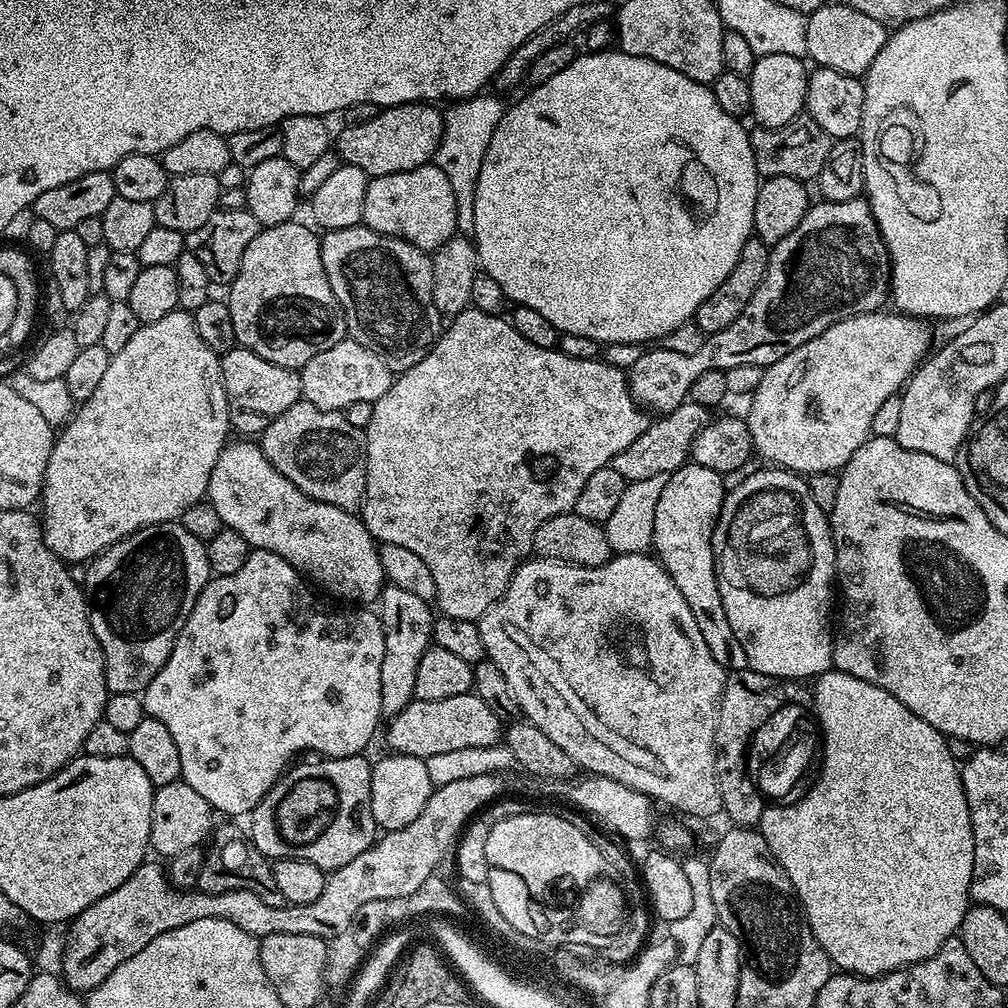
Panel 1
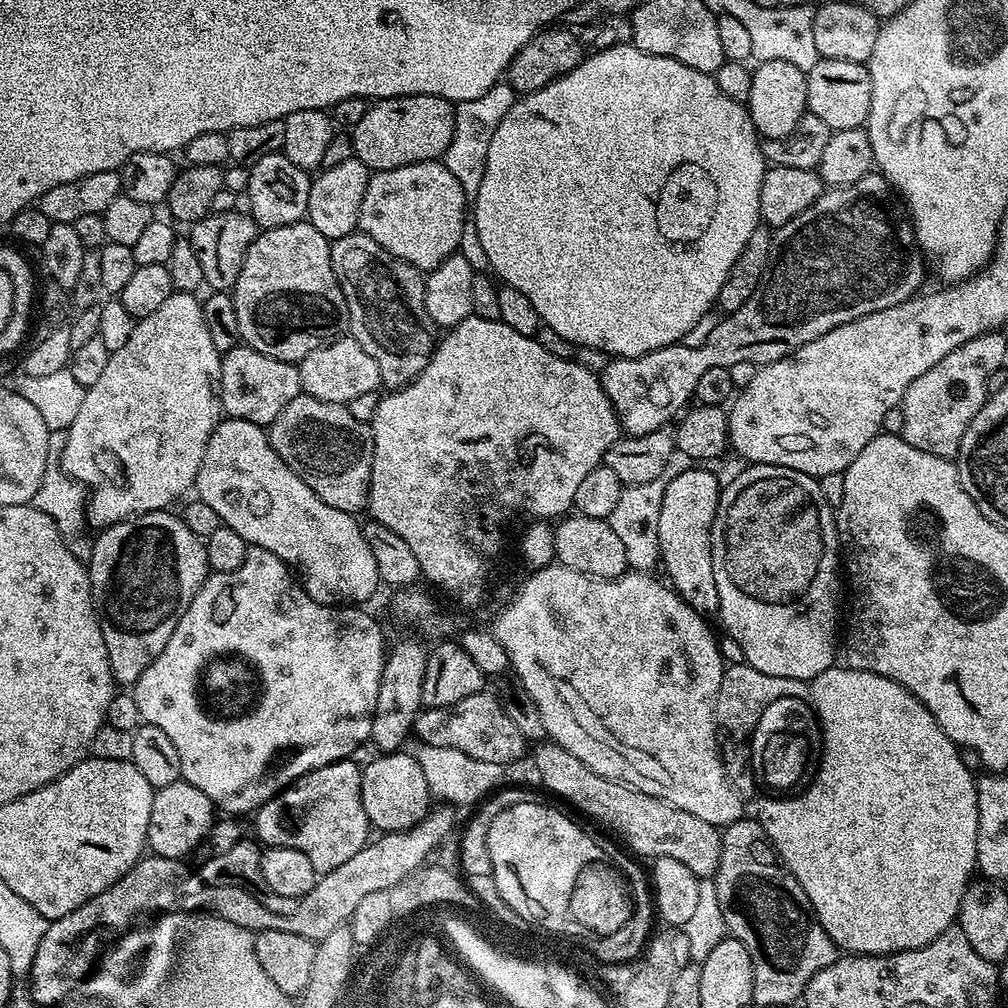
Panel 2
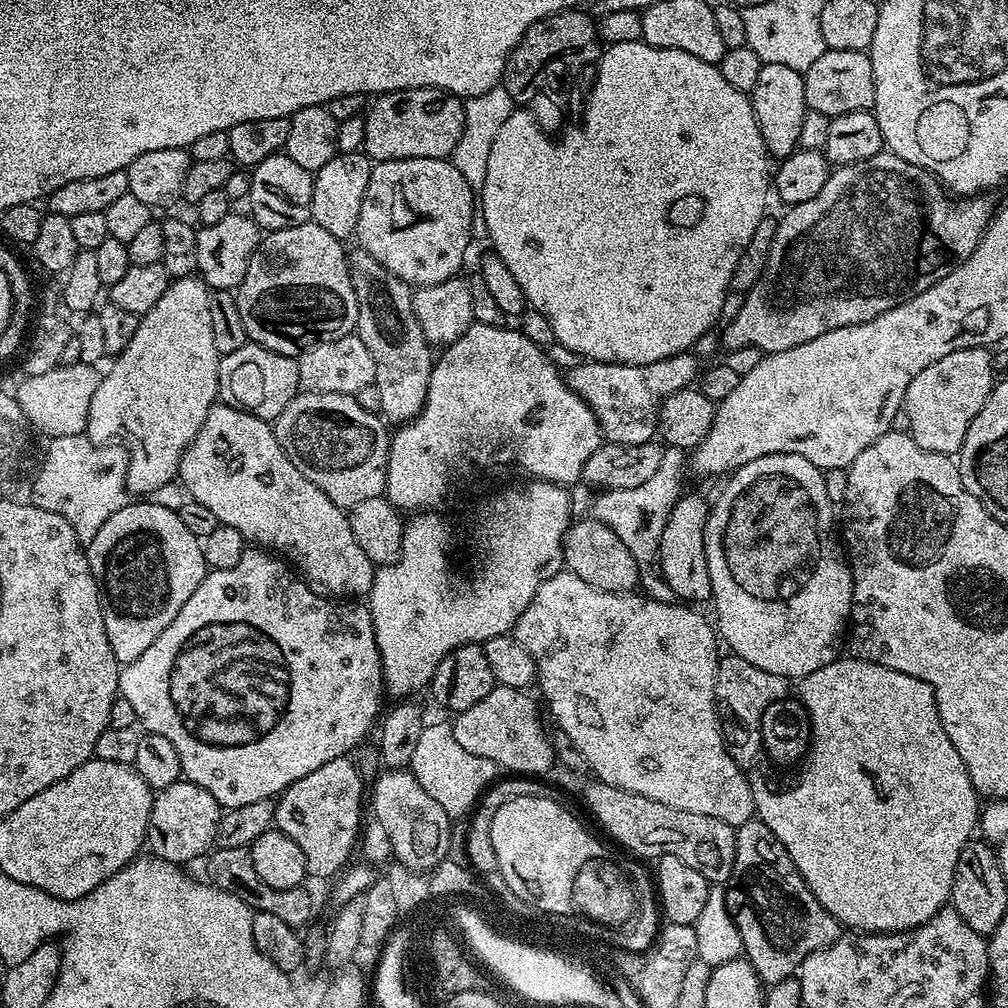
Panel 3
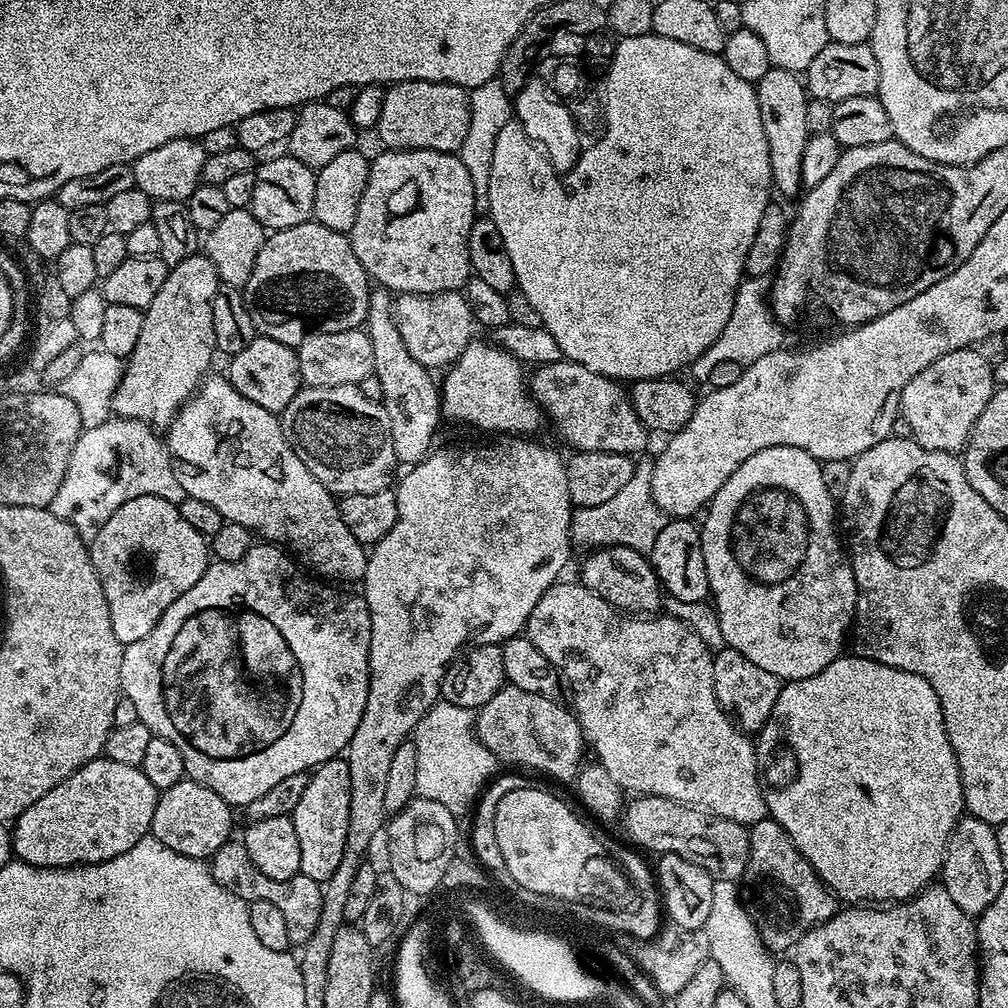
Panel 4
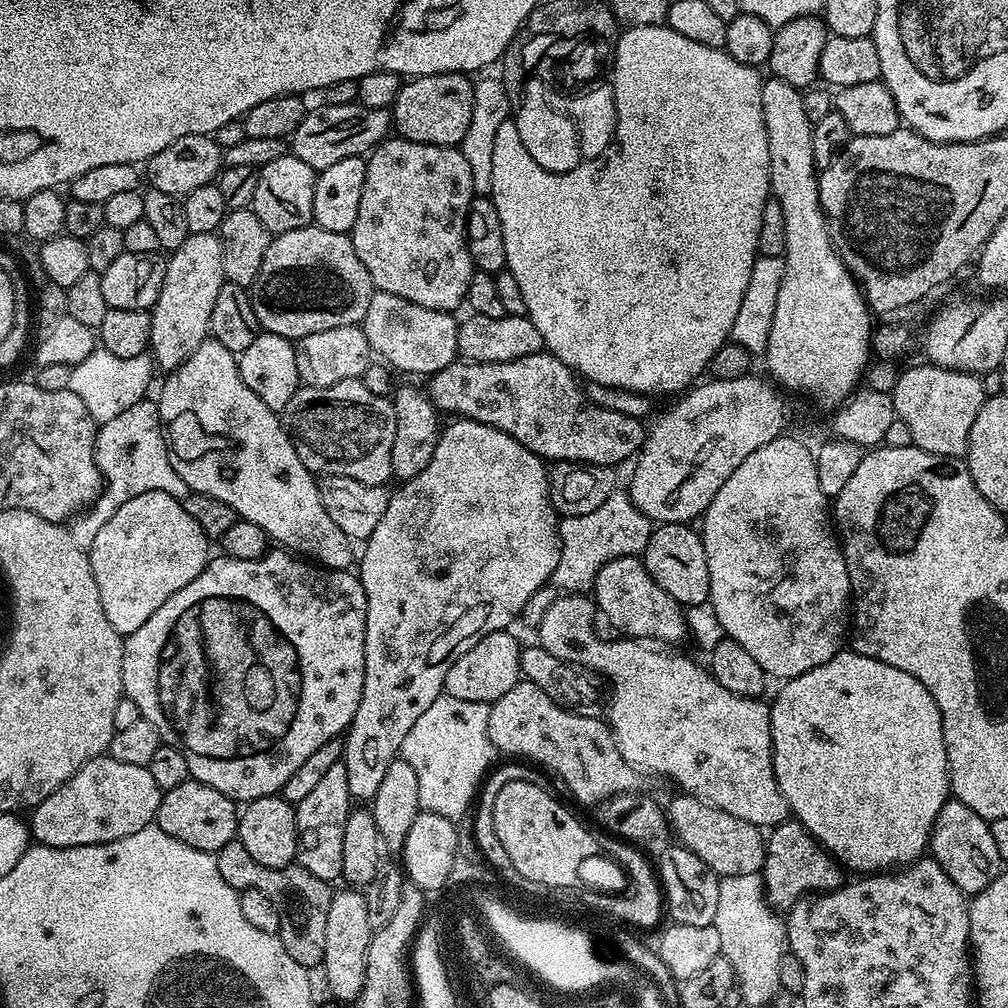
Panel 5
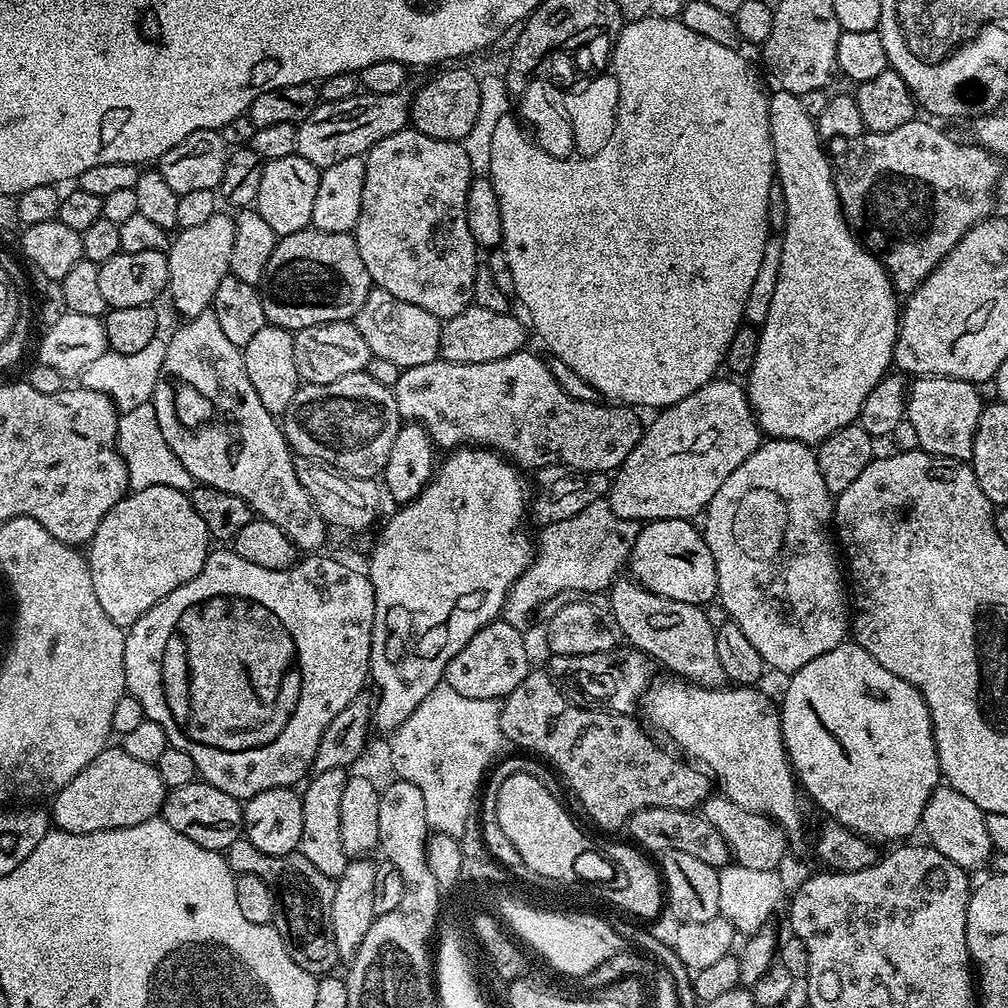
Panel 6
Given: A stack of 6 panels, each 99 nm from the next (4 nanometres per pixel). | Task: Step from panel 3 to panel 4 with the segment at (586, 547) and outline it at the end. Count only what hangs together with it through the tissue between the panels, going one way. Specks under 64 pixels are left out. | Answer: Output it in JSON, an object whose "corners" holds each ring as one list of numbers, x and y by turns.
{"corners":[[626,546,598,548,587,553,584,565,580,568,579,583,589,588,598,598,624,614,656,614,661,611,660,579,652,568,651,559,638,550]]}

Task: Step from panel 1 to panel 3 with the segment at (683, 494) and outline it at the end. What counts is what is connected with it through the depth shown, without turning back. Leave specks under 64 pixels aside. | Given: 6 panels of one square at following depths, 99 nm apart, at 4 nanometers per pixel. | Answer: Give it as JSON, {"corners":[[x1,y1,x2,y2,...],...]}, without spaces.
{"corners":[[681,495,676,501,674,510,666,522,666,530,662,530,662,542,660,543,660,558,658,569,664,575,664,580,668,583,668,588,673,592,675,599,680,602,696,602,692,600,712,599,712,587,710,586,710,570,706,566,706,546,704,545,704,527,708,521,710,511,709,501,704,501,700,496]]}

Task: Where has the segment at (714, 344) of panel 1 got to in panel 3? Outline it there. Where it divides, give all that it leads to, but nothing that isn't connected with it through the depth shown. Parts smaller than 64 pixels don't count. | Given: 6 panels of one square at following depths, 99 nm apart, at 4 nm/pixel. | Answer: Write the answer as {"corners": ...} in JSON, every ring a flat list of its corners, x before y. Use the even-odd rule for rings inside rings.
{"corners":[[881,150,878,154,874,154,874,158,866,158,862,162,839,165,829,175,826,186,822,186,822,190,818,190,818,194,814,198,810,198,810,202,791,205,785,211,788,213,784,217,782,215,779,217,774,242,770,246,770,254,762,278,758,278,758,282,750,291,743,293,741,309,738,310,737,316,723,325,726,349,756,348,761,354,790,350,794,346,802,346,806,342,818,338,821,334,830,334,830,330,870,322,874,318,878,318,878,314,886,314,886,310,894,310,894,306,922,294,922,290,926,290,930,285,946,278,946,274,950,274,950,270,954,270,959,264,964,264,966,258,970,258,970,254,974,254,978,242,984,237,988,225,992,223,994,207,992,208,988,198,987,195,977,194,957,199,958,202,955,204,954,201,948,200,952,199,949,193,931,172,927,172,925,168,914,168,910,162,898,158,887,150],[691,351,680,352,670,358,662,358,649,364,611,364,597,360,584,360,577,368,567,369,568,385,594,410,600,424,603,439,610,444,647,444,657,435,656,413,661,400,670,398,678,390,689,387,697,379,696,360]]}

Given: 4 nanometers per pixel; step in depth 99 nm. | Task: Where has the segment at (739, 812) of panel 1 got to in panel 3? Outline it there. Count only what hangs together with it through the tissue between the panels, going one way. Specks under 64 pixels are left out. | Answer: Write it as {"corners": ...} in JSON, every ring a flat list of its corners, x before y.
{"corners":[[728,654,717,663,714,678,714,698,716,699,716,714,720,727,725,733,752,732,759,733,762,714,766,714,766,706,770,702,789,699,790,681,782,674,770,674,767,670,758,670,758,666,750,666,742,658]]}

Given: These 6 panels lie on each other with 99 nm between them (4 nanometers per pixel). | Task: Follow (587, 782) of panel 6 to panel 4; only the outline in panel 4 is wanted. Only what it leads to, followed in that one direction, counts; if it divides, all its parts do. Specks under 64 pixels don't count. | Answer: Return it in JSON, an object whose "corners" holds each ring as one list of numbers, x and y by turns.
{"corners":[[511,686,502,687,498,690,498,694,494,694,494,698,490,698,490,702,483,704,475,713,476,737,483,742,486,750,490,750,490,754,496,756,501,765,519,766,521,769,537,768,540,772,549,772,556,780,575,781,586,756,586,741,580,723,576,721,576,713,565,705,564,709,560,702,559,699,550,696,530,694,526,690,518,690]]}

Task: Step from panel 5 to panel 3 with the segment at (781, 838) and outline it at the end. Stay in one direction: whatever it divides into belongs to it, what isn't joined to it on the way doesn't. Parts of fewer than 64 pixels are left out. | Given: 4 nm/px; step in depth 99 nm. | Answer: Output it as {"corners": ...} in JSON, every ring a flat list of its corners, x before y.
{"corners":[[755,818,736,828,734,870,730,874,726,888,729,909,735,910,734,919,736,929,740,932,743,955,752,963,765,985,782,982,782,978,787,976,796,976,800,971,800,963,810,953,830,946,842,934,841,924,822,907,818,898,814,898,802,874,798,874,790,854,786,854,786,846,782,846,782,842,778,842,778,838,770,834,767,826]]}

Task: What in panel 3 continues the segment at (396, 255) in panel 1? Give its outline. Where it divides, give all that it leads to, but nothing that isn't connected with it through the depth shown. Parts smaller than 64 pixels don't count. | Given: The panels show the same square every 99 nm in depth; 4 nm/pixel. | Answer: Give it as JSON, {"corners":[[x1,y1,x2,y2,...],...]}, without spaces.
{"corners":[[363,250,351,253,348,269,354,282,354,294,358,298,355,335,362,338,366,350,370,350,370,355,374,357,375,384,382,398,383,419,396,426,407,424,424,408,434,363,433,349,422,334,422,326,418,326,418,318,414,314,413,285,390,274,378,258,370,258,370,254]]}

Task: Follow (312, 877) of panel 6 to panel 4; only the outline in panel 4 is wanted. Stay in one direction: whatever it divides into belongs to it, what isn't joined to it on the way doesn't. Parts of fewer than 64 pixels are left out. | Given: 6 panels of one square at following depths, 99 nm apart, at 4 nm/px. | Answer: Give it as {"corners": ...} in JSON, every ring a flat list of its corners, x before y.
{"corners":[[229,838,225,844,218,846,206,864,207,875,211,876,212,883,217,884,221,892,234,894,237,900,251,902,274,902,282,919,286,921,288,943,292,946,304,944,314,934,314,926,318,926,318,917,322,914,322,894,324,889,321,881,305,876,295,876,285,880,266,878,254,862,250,862,250,854,246,854,246,846,236,838]]}

